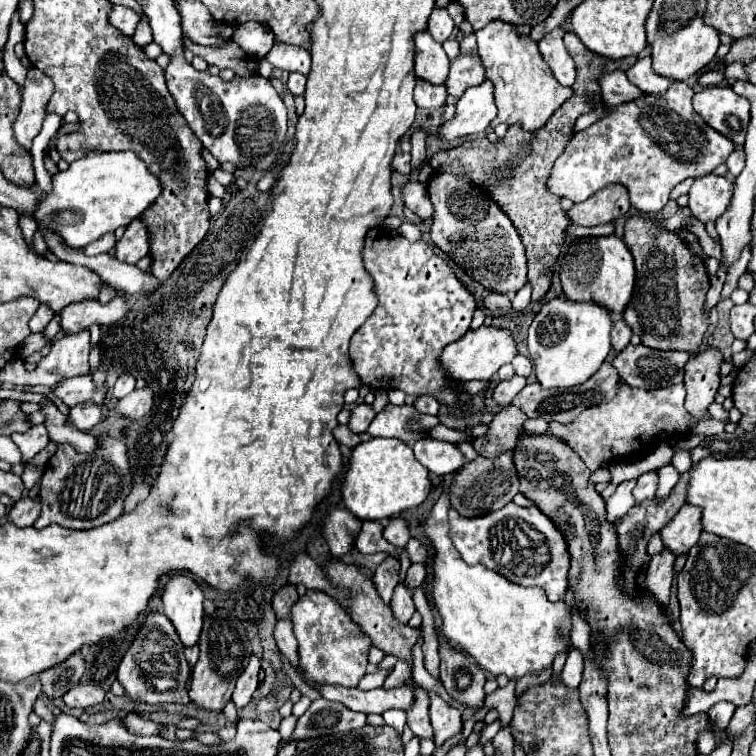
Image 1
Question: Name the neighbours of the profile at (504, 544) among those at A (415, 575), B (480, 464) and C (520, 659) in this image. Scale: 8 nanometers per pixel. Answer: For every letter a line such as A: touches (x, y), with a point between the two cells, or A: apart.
A: apart
B: touches (478, 516)
C: touches (491, 569)

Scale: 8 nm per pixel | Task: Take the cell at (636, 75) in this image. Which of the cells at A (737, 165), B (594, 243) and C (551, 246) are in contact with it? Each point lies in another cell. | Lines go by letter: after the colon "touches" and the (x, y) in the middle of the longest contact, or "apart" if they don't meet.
A: apart
B: apart
C: touches (631, 66)

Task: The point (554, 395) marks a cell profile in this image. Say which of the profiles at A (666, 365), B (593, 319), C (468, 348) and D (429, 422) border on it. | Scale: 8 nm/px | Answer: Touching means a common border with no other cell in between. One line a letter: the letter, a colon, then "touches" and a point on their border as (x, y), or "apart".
A: touches (616, 371)
B: touches (571, 386)
C: apart
D: apart

